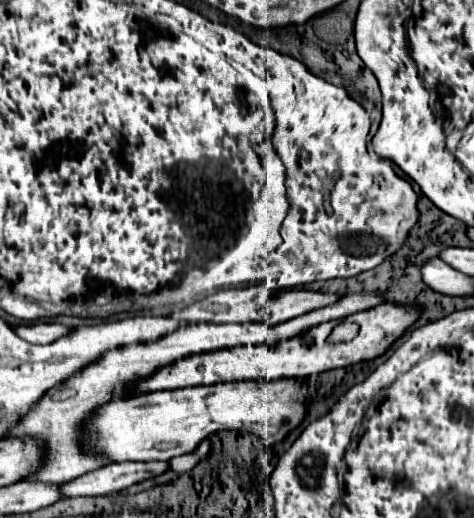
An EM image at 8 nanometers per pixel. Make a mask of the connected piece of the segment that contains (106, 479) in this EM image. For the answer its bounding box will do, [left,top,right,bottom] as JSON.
[60,462,168,498]

